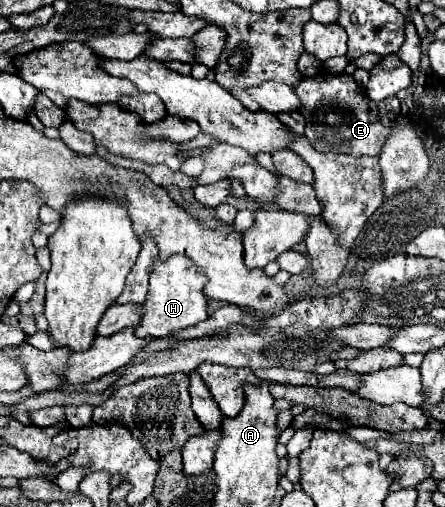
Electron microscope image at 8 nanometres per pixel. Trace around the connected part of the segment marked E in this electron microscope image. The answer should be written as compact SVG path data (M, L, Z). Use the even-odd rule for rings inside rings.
M320 71L322 75L302 79L294 91L304 103L304 111L300 111L306 119L306 137L316 151L328 153L348 153L348 155L380 155L382 145L388 137L390 125L396 121L400 113L400 101L396 96L383 101L368 99L360 85L348 73L330 75Z

